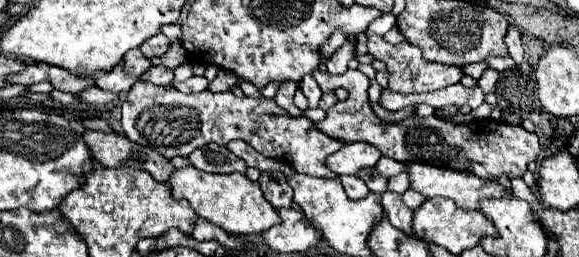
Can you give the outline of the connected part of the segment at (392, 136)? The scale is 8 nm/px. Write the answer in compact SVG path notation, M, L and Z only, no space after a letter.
M313 70L311 74L315 82L321 86L321 90L337 90L347 88L349 98L343 102L337 102L331 110L327 110L325 120L317 124L317 130L323 134L339 140L339 142L367 142L373 144L383 152L383 156L401 160L401 162L429 162L433 166L447 166L455 170L467 170L471 168L473 174L477 174L483 180L497 180L501 172L509 174L509 178L523 176L527 170L527 164L535 160L541 152L539 138L533 132L527 132L523 126L509 126L503 122L493 120L481 120L481 134L475 132L477 124L453 124L449 120L429 116L419 118L413 116L411 122L403 120L397 124L379 124L377 116L373 114L369 100L367 100L367 88L369 78L359 70L347 70L345 74L333 76L321 70Z

